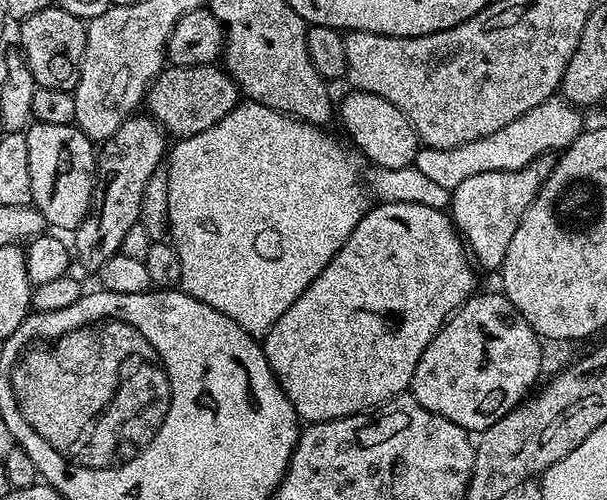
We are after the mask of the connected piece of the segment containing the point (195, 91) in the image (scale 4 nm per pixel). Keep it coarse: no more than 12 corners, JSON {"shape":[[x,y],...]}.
{"shape":[[216,64],[173,65],[147,113],[170,138],[199,135],[238,103]]}

